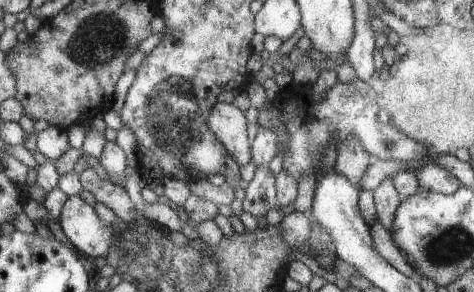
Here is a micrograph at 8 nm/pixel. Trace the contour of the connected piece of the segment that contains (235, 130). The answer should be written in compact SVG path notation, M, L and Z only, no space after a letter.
M217 102L210 109L206 125L238 166L250 164L251 141L248 139L248 123L238 107L232 103Z

